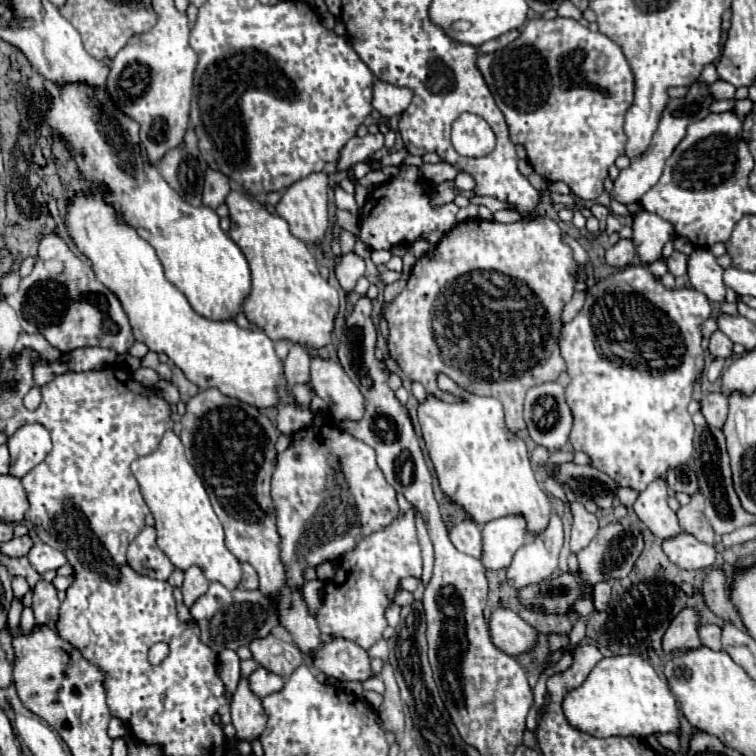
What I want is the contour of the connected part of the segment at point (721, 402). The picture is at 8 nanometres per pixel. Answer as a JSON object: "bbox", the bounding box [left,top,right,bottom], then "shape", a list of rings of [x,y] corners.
{"bbox":[702,392,728,428],"shape":[[[704,392],[702,400],[702,414],[710,426],[722,428],[728,416],[728,398],[722,392]]]}

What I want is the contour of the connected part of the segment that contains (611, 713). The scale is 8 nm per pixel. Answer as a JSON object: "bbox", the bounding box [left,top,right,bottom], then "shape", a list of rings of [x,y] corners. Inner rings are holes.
{"bbox":[562,654,680,738],"shape":[[[628,654],[628,656],[612,656],[612,658],[602,658],[596,664],[596,670],[592,670],[582,682],[580,688],[574,688],[566,694],[562,700],[562,710],[566,714],[566,720],[570,726],[574,726],[580,732],[592,734],[596,738],[608,738],[608,736],[636,736],[636,738],[646,738],[654,732],[676,732],[680,722],[678,722],[678,702],[676,696],[670,692],[668,682],[662,680],[654,668],[638,654]]]}

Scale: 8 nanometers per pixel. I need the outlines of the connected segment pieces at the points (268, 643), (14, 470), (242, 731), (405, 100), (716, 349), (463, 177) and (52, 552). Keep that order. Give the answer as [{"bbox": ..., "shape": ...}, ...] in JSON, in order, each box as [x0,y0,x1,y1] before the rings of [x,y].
[{"bbox":[250,634,304,678],"shape":[[[272,634],[266,638],[254,640],[250,644],[250,650],[252,650],[254,660],[260,666],[264,666],[266,670],[270,670],[282,678],[288,678],[304,662],[304,656],[296,646],[276,640]]]},{"bbox":[8,424,52,478],"shape":[[[26,424],[8,440],[8,450],[10,450],[8,474],[22,478],[36,464],[40,464],[52,450],[50,432],[40,424]]]},{"bbox":[232,678,266,742],"shape":[[[242,678],[234,696],[232,696],[232,724],[236,728],[236,738],[254,742],[260,738],[266,726],[266,712],[262,708],[262,700],[252,694],[248,688],[248,680]]]},{"bbox":[372,80,412,118],"shape":[[[382,80],[374,82],[374,100],[372,100],[372,106],[384,118],[402,114],[408,108],[410,100],[412,100],[412,90],[400,88],[400,86],[382,82]]]},{"bbox":[710,330,732,358],"shape":[[[716,330],[710,336],[710,354],[714,358],[730,358],[732,356],[732,342],[730,338],[726,338],[726,334],[722,334],[720,330]]]},{"bbox":[453,172,475,191],"shape":[[[465,172],[459,173],[453,182],[455,184],[455,187],[459,190],[463,190],[463,191],[474,190],[475,182],[468,173]]]},{"bbox":[28,540,66,574],"shape":[[[34,540],[34,546],[30,548],[28,560],[40,574],[48,572],[48,570],[58,570],[60,566],[66,564],[66,556],[60,550],[52,548],[40,540]]]}]

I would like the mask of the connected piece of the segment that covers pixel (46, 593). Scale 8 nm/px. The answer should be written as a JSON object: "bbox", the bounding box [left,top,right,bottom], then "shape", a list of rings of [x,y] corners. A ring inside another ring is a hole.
{"bbox":[32,580,60,630],"shape":[[[40,580],[36,584],[36,588],[32,590],[32,594],[34,594],[32,610],[34,610],[36,626],[50,626],[52,630],[56,630],[58,608],[60,608],[60,600],[56,596],[56,588],[50,582]]]}

